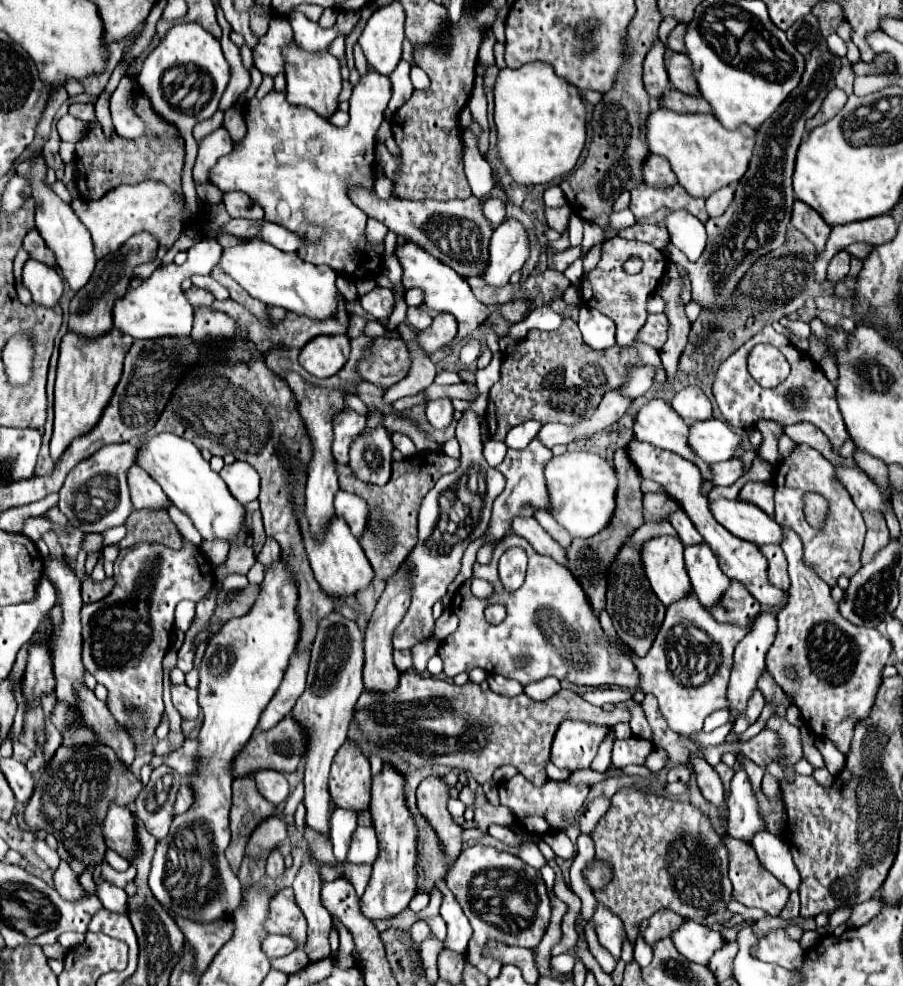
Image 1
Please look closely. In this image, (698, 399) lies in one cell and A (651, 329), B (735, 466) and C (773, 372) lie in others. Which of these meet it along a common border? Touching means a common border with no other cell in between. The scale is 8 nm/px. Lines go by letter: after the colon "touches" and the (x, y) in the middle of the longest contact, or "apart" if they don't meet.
A: apart
B: apart
C: apart

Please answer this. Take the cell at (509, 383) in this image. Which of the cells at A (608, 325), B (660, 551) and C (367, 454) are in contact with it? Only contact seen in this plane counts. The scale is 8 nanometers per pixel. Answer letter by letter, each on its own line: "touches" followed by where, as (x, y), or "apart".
A: touches (587, 345)
B: apart
C: apart

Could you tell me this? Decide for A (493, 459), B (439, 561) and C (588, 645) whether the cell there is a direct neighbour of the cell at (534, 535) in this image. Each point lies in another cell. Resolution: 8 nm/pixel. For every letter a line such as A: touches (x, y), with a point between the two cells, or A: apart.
A: apart
B: apart
C: touches (535, 549)

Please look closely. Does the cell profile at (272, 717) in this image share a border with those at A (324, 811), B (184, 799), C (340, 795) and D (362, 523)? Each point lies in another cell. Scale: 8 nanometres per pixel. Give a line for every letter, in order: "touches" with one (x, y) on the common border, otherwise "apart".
A: touches (304, 684)
B: apart
C: apart
D: apart

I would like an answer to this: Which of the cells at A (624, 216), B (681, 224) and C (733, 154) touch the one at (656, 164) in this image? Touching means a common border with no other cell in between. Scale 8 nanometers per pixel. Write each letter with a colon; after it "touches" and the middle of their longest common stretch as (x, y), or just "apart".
A: apart
B: apart
C: touches (667, 162)

